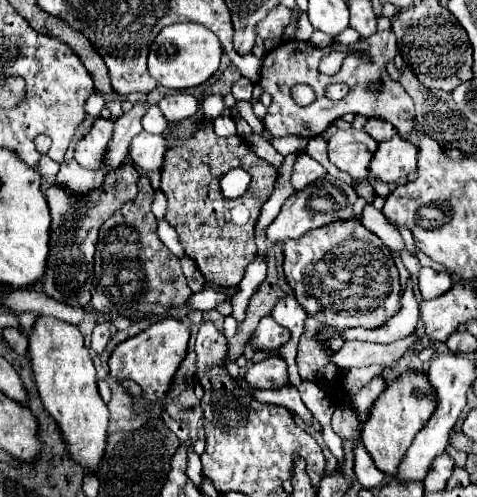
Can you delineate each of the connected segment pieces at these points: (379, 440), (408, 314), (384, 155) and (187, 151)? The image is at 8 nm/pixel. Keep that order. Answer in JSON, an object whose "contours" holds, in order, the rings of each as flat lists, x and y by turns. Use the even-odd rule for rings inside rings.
{"contours":[[[404,372,398,380,394,380,374,402,370,410,370,418,362,428,362,444,372,454,372,460,384,474,396,474,396,466,400,466,400,458,408,452,412,438,418,430,424,428,432,410,436,408,436,400,432,394,432,386,428,384,426,374,422,372]],[[408,278,406,288,402,292,400,304,402,304,400,312,396,316,392,316,382,328,376,328,376,330,350,328,350,330,344,330,340,337,346,341,366,340,366,342,390,344,390,342,396,342,404,336,410,336,418,324,418,300,414,296,414,284,410,278]],[[394,136,378,146,370,162,368,178,386,184,396,184,408,178,408,174,416,172,416,168,418,168,418,148,412,142]],[[202,122,198,132,188,142,180,142,168,150,168,154,164,158,164,166,162,166,162,186,160,186,168,200,164,220,178,232,178,238,184,246,186,256,190,256,196,262,198,270,202,272,202,276,206,280,220,284,220,286,238,286,240,284,240,280,244,278,246,266,252,262,252,258,256,254,254,228,256,228,256,222,260,216,260,208,270,198,274,184,276,184,276,170,266,160,258,158,244,138,240,138,240,136,220,138,212,132,210,122],[232,168,242,168,252,176,246,194,242,194,240,198,234,198,234,200,224,198,220,194,220,178,226,170,232,170]]]}

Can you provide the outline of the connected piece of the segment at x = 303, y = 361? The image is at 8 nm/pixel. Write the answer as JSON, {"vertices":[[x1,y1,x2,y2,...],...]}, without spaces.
{"vertices":[[314,318,306,320,304,334,298,342,298,356,296,356,296,364,302,380,314,380,316,372,326,364,330,364,332,352,324,350,324,340,314,338,314,334,320,330,322,330,320,322,316,322]]}

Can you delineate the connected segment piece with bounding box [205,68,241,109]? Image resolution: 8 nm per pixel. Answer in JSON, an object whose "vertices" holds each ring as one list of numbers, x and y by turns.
{"vertices":[[230,68,226,71,226,74,221,76,218,80,216,80,212,85,210,85,206,92,217,92,223,96,225,106,228,109,231,109,235,106,236,100,232,96,231,87,233,83,241,77,239,71,236,68]]}

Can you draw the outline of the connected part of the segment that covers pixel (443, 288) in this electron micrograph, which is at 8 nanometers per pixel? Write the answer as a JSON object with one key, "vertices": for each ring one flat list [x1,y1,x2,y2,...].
{"vertices":[[422,268,420,274,422,276,418,276,418,288,424,300,432,300,440,294,446,294,454,286,452,276,448,272,436,272,432,268]]}

